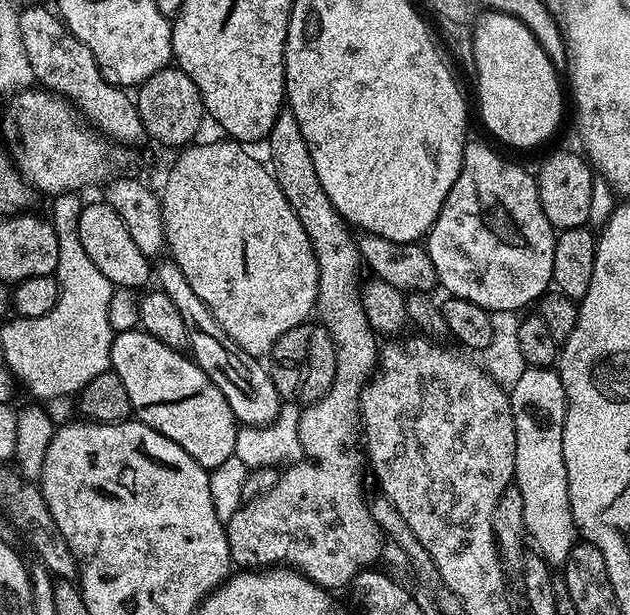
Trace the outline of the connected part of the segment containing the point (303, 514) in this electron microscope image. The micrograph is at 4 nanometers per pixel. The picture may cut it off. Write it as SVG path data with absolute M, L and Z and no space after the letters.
M283 109L276 117L268 136L269 143L269 162L272 164L274 179L280 185L288 205L292 205L292 209L298 214L300 225L304 225L304 233L308 233L308 241L316 257L316 319L326 328L334 343L335 379L325 396L301 408L299 439L304 457L298 462L290 463L279 474L276 485L272 485L263 495L245 500L242 507L236 509L236 513L232 513L232 517L224 524L230 562L242 569L269 569L275 565L289 565L291 568L300 569L302 574L307 575L313 583L319 583L321 587L349 588L358 574L377 564L374 562L382 555L382 539L384 540L382 526L372 517L368 494L366 495L365 489L362 488L364 447L360 442L362 393L380 363L380 339L372 329L362 304L364 264L362 254L358 251L358 239L355 232L338 214L332 201L328 201L328 193L324 193L324 185L320 185L320 177L316 177L316 165L312 165L308 141L304 141L304 133L300 133L300 125L296 125L296 117L290 110Z

